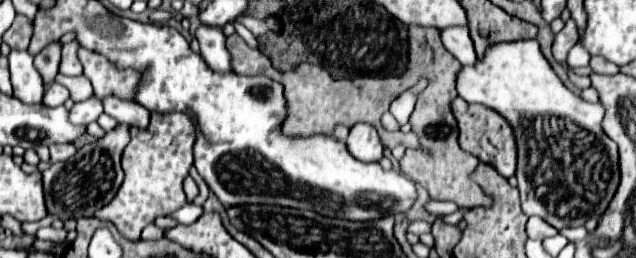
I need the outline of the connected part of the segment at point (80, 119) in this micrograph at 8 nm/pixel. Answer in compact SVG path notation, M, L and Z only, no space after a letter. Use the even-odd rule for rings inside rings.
M91 97L83 103L75 103L69 111L69 121L73 125L89 125L91 121L97 121L97 117L103 113L103 105L97 97Z

